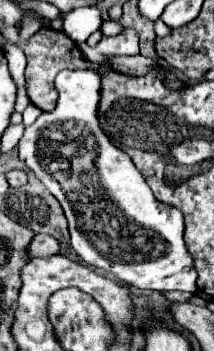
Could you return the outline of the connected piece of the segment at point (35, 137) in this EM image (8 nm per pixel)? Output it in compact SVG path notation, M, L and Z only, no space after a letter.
M63 70L57 74L59 102L53 112L43 112L31 126L25 128L19 140L19 160L47 186L47 190L59 200L69 220L71 248L83 262L111 272L115 278L149 290L185 290L197 292L197 272L193 268L191 254L184 241L184 217L182 212L169 204L159 202L152 190L137 172L131 158L115 148L103 134L97 122L99 106L99 74L93 70Z

